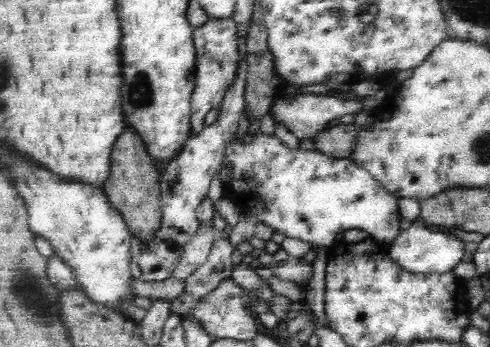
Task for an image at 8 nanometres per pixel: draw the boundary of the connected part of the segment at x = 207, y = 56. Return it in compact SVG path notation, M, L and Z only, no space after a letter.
M230 18L209 20L202 27L193 29L196 48L195 86L191 97L191 136L197 136L205 127L205 117L224 99L226 89L234 81L238 67L238 40L236 24Z

